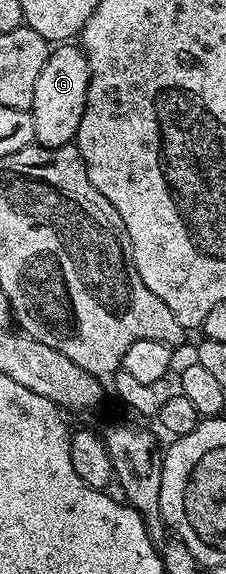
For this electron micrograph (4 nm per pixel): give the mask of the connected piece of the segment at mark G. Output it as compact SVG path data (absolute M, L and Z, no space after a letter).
M58 44L51 49L44 69L36 80L30 115L34 121L34 142L44 148L69 146L77 139L80 120L86 111L90 69L86 53L78 44Z

